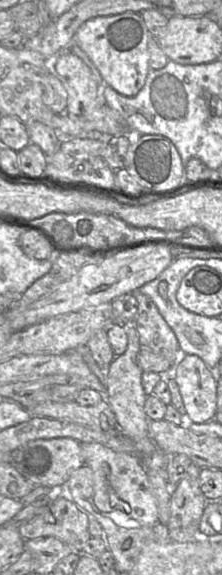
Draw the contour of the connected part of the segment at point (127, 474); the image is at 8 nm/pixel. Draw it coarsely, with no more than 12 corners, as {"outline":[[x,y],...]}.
{"outline":[[81,443],[94,503],[118,526],[151,527],[158,508],[136,454]]}

